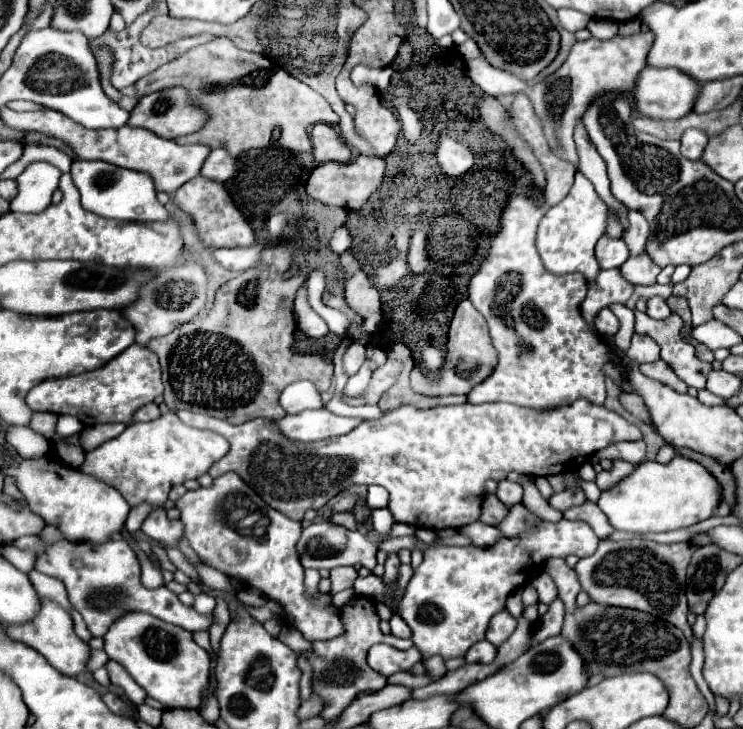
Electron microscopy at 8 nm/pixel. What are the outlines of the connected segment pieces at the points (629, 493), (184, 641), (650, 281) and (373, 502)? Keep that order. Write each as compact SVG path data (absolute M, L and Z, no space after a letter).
M684 456L672 458L668 464L640 462L636 470L608 488L600 496L600 510L606 514L614 530L630 534L670 532L692 526L710 518L720 502L720 488L716 478L698 462Z
M134 612L116 620L104 636L104 650L110 660L116 660L126 668L126 672L136 680L146 694L164 708L198 708L202 702L202 692L208 686L210 658L192 640L192 632L166 624L154 616Z
M646 254L638 258L628 258L622 264L622 276L632 284L642 284L642 286L654 286L660 270L662 268L656 266Z
M368 486L366 504L368 504L368 508L386 508L388 506L388 492L382 486Z

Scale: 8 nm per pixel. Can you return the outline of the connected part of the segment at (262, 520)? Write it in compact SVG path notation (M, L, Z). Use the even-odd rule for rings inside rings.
M228 472L216 478L210 488L186 492L176 502L176 508L184 522L186 540L208 566L228 576L240 576L266 598L280 602L288 616L292 616L294 628L298 628L306 640L328 640L342 634L340 614L326 610L330 594L318 594L316 602L304 598L304 568L296 552L302 530L300 522L270 508L238 474Z

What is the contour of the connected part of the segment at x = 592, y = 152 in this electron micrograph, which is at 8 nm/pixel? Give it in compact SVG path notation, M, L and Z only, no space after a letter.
M582 118L576 120L574 142L576 142L576 148L578 148L578 156L580 156L580 166L578 166L578 170L594 184L598 196L600 196L608 206L612 206L614 214L622 220L624 228L628 228L628 220L626 220L628 208L622 206L622 204L610 194L610 180L608 180L608 176L606 176L606 162L600 158L596 146L592 146L592 140L588 138L588 134L586 134L586 130L584 130Z

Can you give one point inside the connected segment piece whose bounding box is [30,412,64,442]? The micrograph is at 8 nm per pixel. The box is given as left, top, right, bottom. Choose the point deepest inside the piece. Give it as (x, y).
(42, 422)

